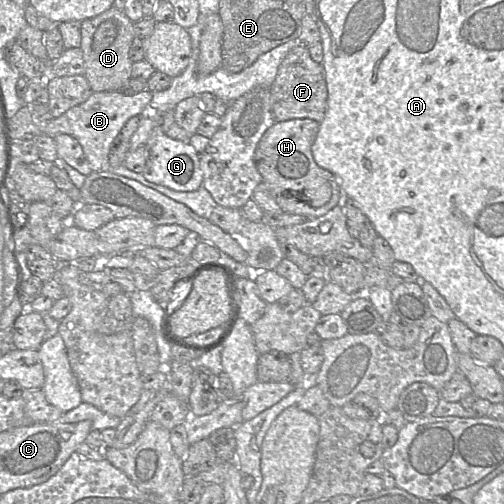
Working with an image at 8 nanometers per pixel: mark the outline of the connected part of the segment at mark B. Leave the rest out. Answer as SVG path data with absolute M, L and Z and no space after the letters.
M148 89L134 95L127 95L120 91L92 91L87 100L41 125L40 134L51 137L58 134L72 136L81 145L92 171L108 170L110 167L109 151L112 142L130 118L143 116L148 112L152 93Z

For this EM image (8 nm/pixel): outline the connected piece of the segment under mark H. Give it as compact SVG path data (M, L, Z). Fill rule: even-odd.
M290 119L277 121L260 139L254 153L254 162L270 193L284 213L299 214L307 218L318 218L337 205L342 205L344 194L338 179L328 170L321 168L312 155L312 144L316 139L320 123L313 119ZM315 178L326 179L332 190L331 199L323 206L312 207L302 194L306 182Z

